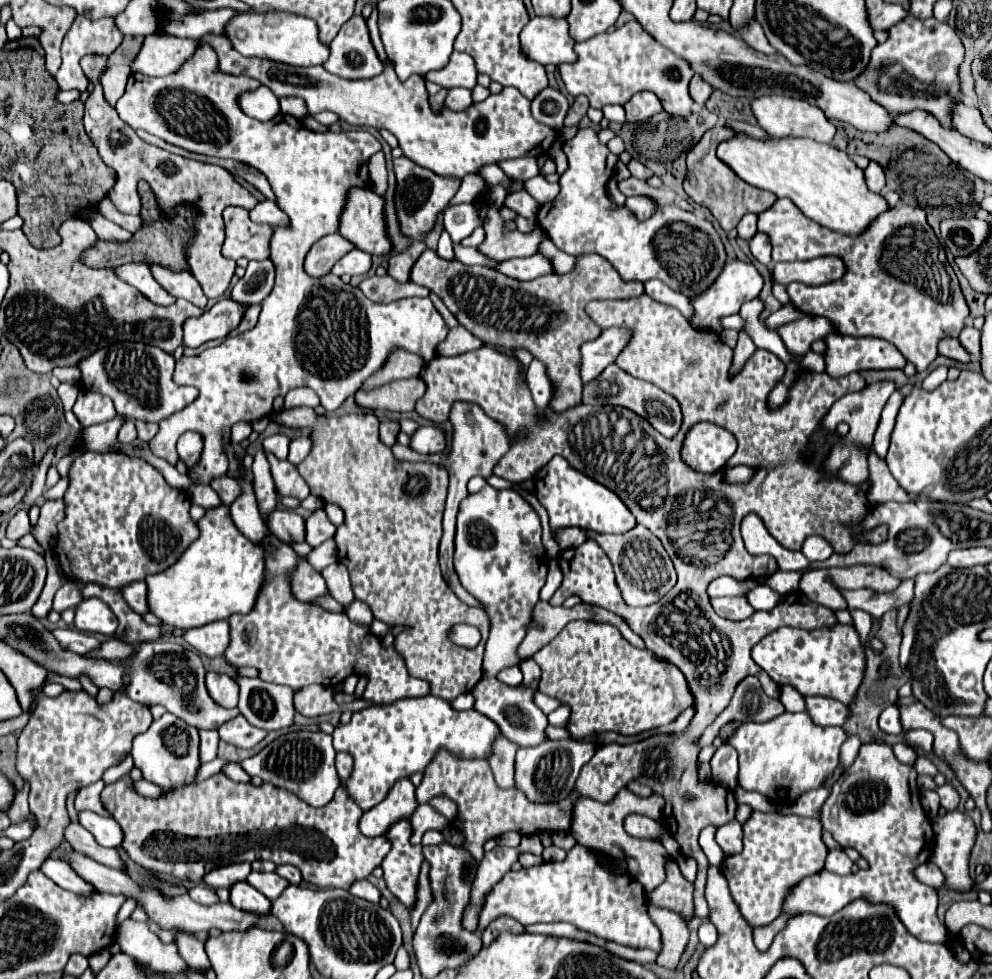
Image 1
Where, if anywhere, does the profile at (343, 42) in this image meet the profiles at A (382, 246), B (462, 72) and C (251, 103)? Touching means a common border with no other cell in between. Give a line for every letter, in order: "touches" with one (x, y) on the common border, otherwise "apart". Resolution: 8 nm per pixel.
A: apart
B: apart
C: apart

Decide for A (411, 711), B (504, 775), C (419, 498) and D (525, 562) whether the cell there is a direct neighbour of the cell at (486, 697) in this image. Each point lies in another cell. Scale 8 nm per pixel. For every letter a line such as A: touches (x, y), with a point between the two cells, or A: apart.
A: touches (489, 718)
B: touches (510, 740)
C: touches (476, 683)
D: touches (489, 676)

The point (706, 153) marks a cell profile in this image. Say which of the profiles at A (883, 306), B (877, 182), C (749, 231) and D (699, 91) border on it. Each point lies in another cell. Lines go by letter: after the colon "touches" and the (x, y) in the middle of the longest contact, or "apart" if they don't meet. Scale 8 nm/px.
A: touches (767, 207)
B: apart
C: touches (745, 215)
D: apart

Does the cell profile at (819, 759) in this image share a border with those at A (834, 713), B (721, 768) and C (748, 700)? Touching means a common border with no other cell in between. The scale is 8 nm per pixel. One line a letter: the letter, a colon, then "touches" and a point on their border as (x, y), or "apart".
A: touches (818, 724)
B: touches (737, 759)
C: touches (763, 722)

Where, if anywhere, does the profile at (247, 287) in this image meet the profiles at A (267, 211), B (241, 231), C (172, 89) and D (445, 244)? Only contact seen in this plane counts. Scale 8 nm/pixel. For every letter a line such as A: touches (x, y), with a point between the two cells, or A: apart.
A: apart
B: touches (259, 260)
C: touches (273, 281)
D: apart

